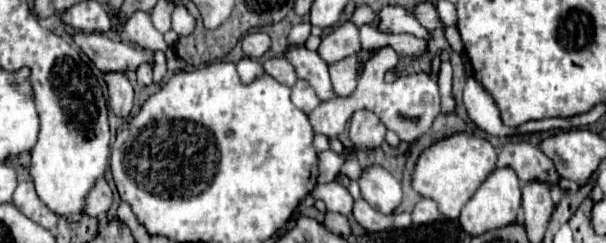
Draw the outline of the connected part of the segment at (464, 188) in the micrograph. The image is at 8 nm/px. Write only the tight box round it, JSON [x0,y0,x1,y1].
[414,133,498,219]

